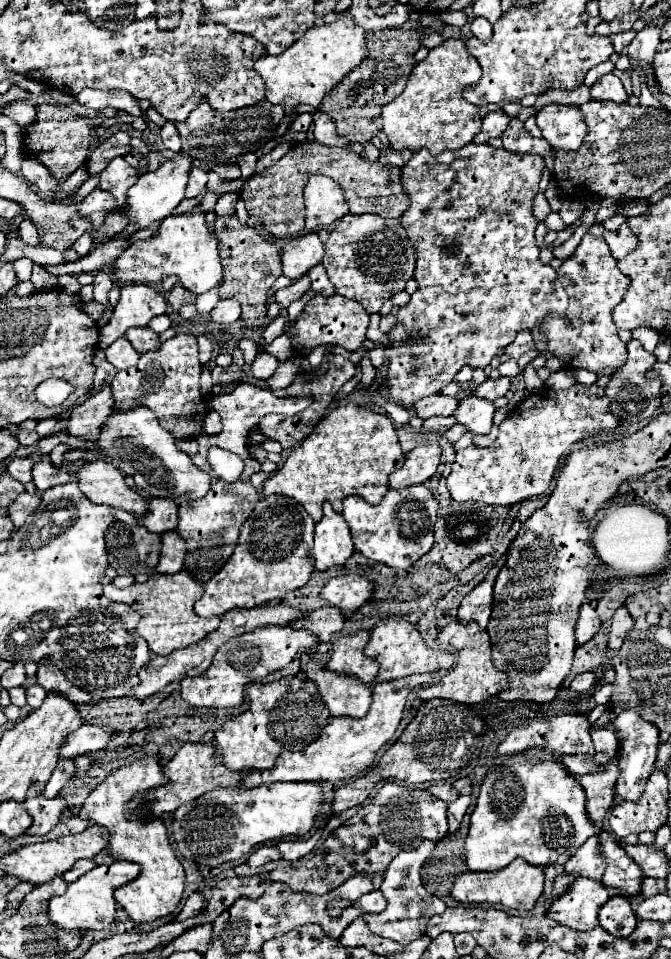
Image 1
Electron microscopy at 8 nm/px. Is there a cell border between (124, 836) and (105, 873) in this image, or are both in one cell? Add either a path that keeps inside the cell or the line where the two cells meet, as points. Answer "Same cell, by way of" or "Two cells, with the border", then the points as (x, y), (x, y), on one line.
Two cells, with the border (114, 859), (136, 862), (136, 864), (141, 866), (140, 875), (136, 880), (132, 880), (132, 883), (122, 886), (119, 890), (115, 891), (118, 907)

